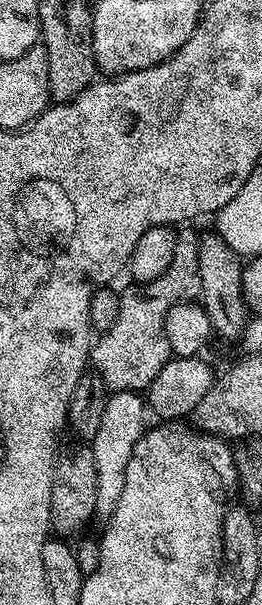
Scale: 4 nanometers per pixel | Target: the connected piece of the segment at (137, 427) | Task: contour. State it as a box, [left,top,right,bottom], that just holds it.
[90,390,146,516]

